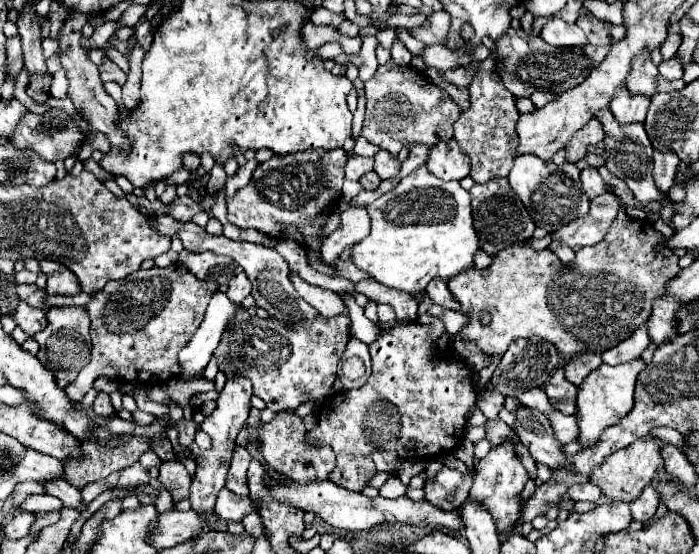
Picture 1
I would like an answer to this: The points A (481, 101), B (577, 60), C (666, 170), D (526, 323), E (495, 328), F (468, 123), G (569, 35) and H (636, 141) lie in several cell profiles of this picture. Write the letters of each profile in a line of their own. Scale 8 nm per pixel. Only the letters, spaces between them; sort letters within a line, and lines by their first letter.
A F
B
C
D E
G
H

